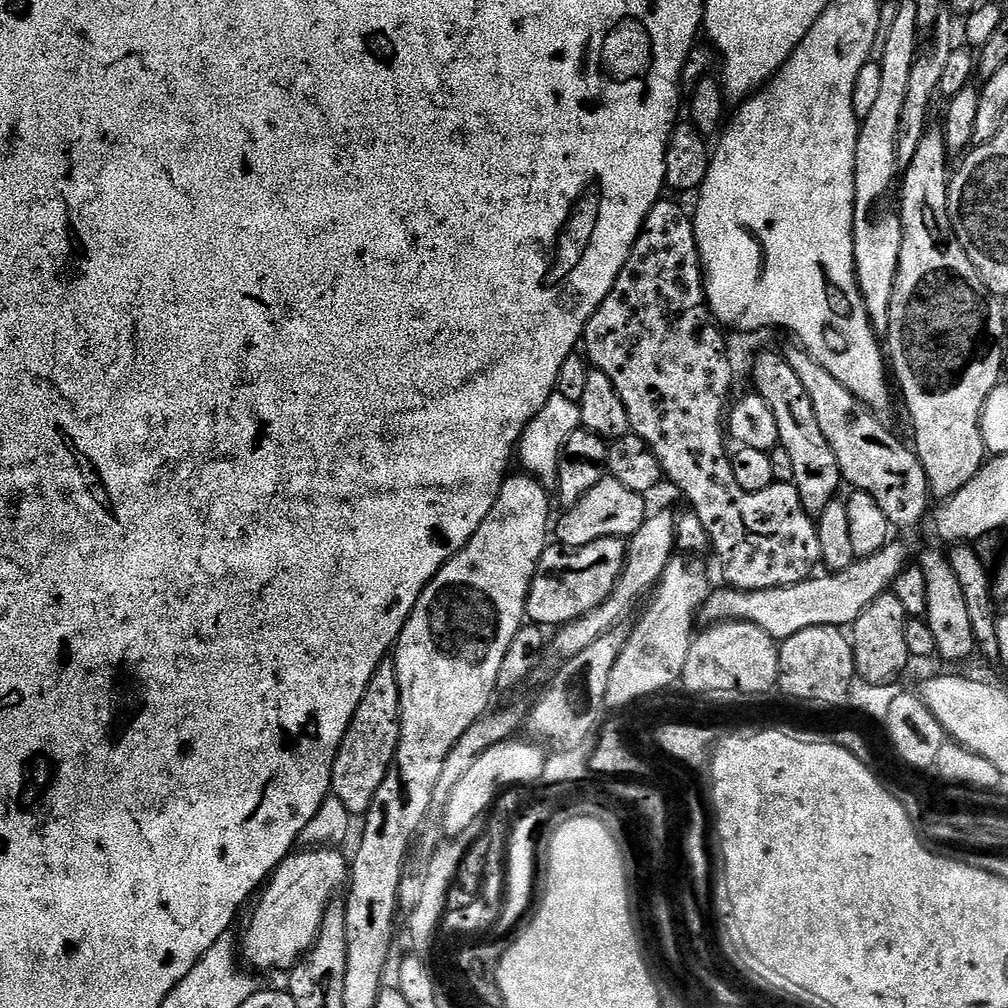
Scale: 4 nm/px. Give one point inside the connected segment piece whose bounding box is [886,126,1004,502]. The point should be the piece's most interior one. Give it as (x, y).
(945, 337)

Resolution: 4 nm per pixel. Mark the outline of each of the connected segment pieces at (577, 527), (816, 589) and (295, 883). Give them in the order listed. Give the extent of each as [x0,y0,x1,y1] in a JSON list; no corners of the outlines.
[[554,475,650,549],[699,542,908,642],[242,846,350,973]]

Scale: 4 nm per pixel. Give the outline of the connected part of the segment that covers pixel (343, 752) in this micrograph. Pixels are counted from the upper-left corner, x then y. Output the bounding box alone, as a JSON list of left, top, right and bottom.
[331,658,400,818]

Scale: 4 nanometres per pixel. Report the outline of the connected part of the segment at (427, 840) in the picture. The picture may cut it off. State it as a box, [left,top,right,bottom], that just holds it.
[398,708,526,914]

